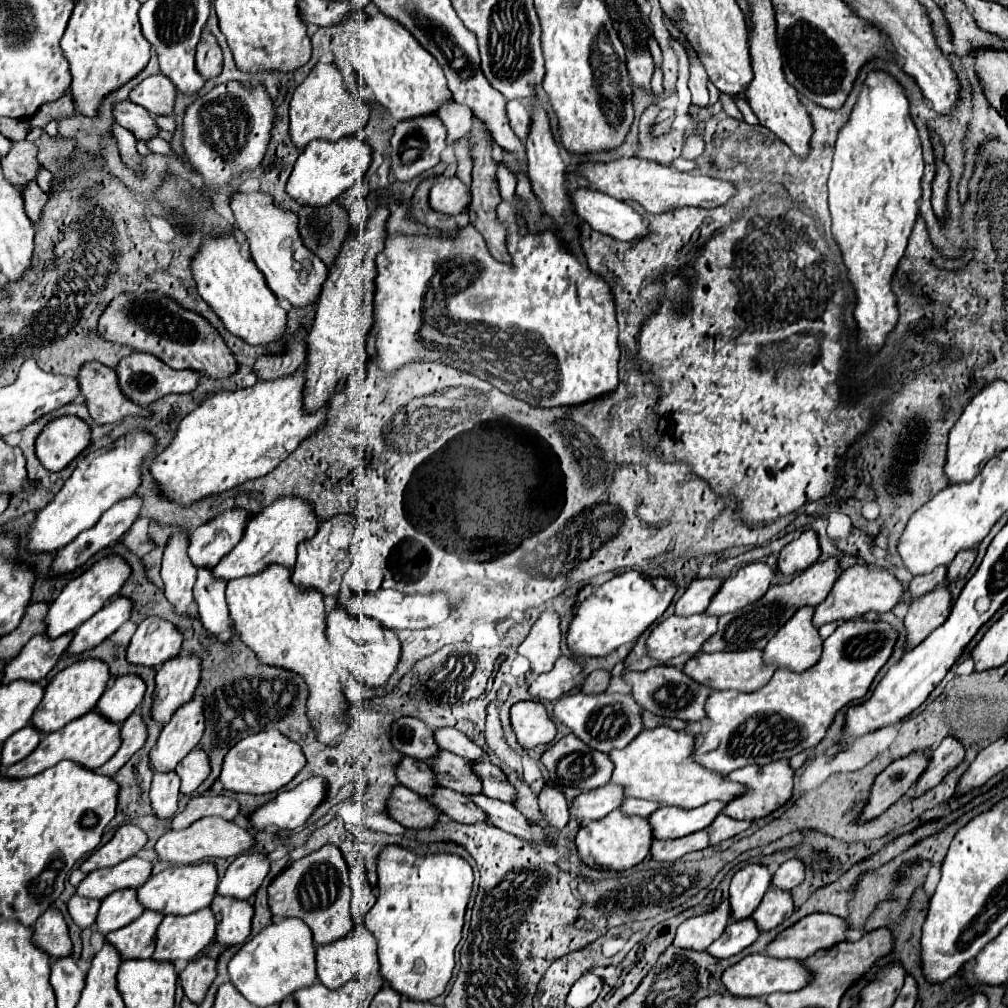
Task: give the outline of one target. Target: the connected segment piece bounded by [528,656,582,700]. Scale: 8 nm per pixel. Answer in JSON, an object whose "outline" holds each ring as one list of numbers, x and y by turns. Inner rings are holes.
{"outline":[[560,656,550,672,540,674,530,684,528,692,530,692,530,696,534,696,538,700,558,700,574,686,574,676,580,670,582,668,572,658]]}

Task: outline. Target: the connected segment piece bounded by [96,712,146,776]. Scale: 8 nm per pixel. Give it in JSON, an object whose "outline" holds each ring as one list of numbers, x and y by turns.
{"outline":[[134,712,122,724,122,746,120,746,120,750,106,764,102,764,96,772,104,774,104,776,114,776,116,770,122,768,130,760,130,756,144,746,144,742,146,742,146,724,144,724,140,712]]}

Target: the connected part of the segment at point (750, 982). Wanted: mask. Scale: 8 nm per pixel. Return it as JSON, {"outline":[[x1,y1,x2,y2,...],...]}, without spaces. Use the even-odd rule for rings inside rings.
{"outline":[[766,954,746,956,738,964,730,966,730,968,726,968,726,972,722,972,722,984,726,986,726,990,732,996,752,996,752,998,762,998,772,992,800,990,808,984,808,978,810,978,810,974,798,960,790,960,790,958,778,960,778,958,770,958]]}

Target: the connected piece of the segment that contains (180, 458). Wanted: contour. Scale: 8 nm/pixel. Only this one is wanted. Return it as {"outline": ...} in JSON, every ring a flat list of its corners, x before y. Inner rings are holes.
{"outline":[[298,368,290,378,258,380,250,388,218,392,206,402,202,402,192,414,188,414,180,422,170,446,160,456,156,456,156,460,150,466,150,472,162,488,162,494,166,494,168,498,176,498,178,502,190,504,202,496,230,490,232,486,272,472,288,454,292,454,302,444,302,440,306,440,312,432,318,430,320,424,328,420,330,402,318,408,316,412,308,412,304,406,304,390,306,370]]}

